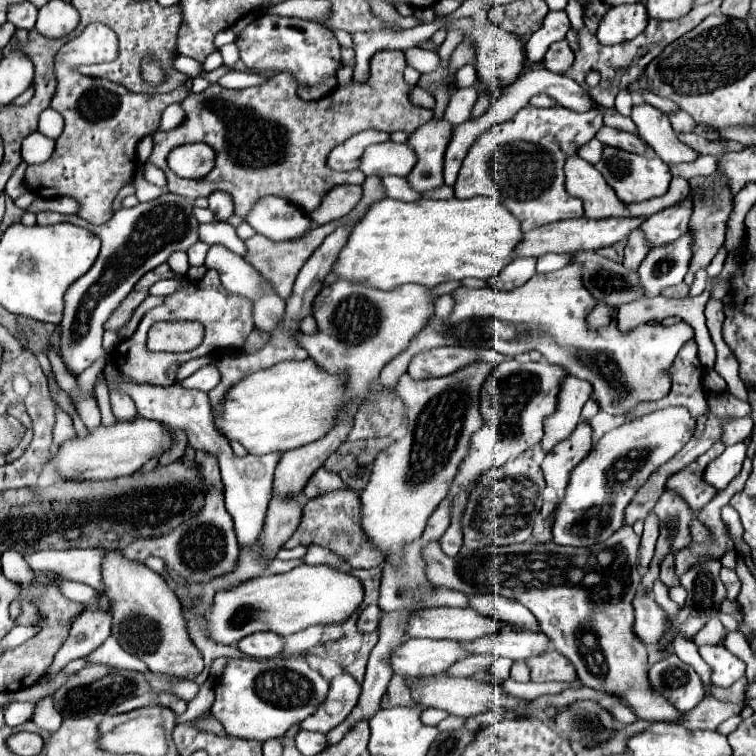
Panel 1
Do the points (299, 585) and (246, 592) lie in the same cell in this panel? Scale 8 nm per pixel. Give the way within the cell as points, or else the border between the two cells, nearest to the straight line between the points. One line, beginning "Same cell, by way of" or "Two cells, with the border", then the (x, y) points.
Same cell, by way of (273, 591)

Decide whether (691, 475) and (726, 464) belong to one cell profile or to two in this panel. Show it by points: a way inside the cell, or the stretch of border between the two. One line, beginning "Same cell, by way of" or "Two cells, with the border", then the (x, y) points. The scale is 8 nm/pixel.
Two cells, with the border (718, 492), (712, 485), (706, 484), (706, 481), (702, 480), (702, 476), (705, 469), (717, 457), (723, 454), (726, 446)

